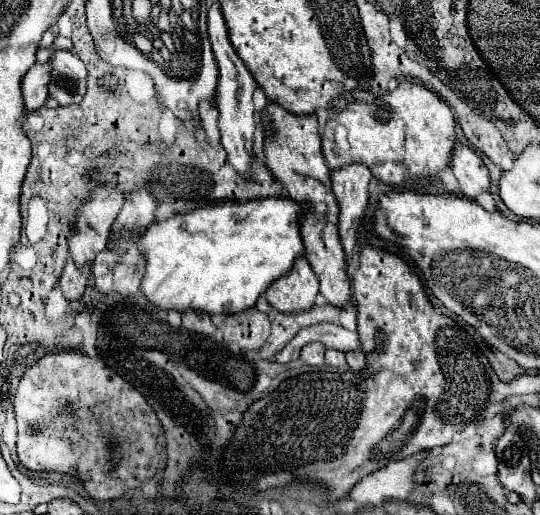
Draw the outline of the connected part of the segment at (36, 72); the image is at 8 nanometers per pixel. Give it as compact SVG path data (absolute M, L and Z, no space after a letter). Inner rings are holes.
M34 64L22 78L24 112L40 110L48 98L48 64Z

